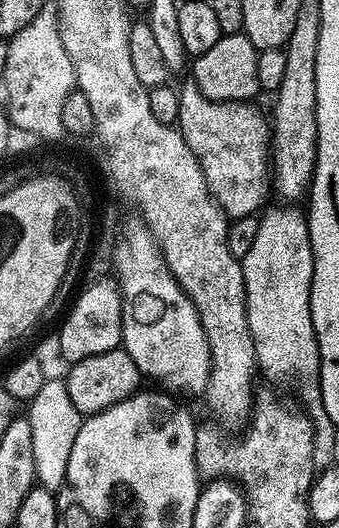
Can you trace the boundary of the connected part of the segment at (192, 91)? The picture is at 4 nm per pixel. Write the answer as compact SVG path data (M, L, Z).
M193 80L178 83L179 103L181 112L177 129L179 135L189 144L191 151L197 156L197 160L203 169L203 175L207 181L207 187L211 189L211 195L215 197L219 207L223 209L228 219L250 218L256 213L255 209L263 202L267 190L269 194L269 141L271 131L265 114L255 107L255 104L236 102L214 102L209 100L197 88Z

